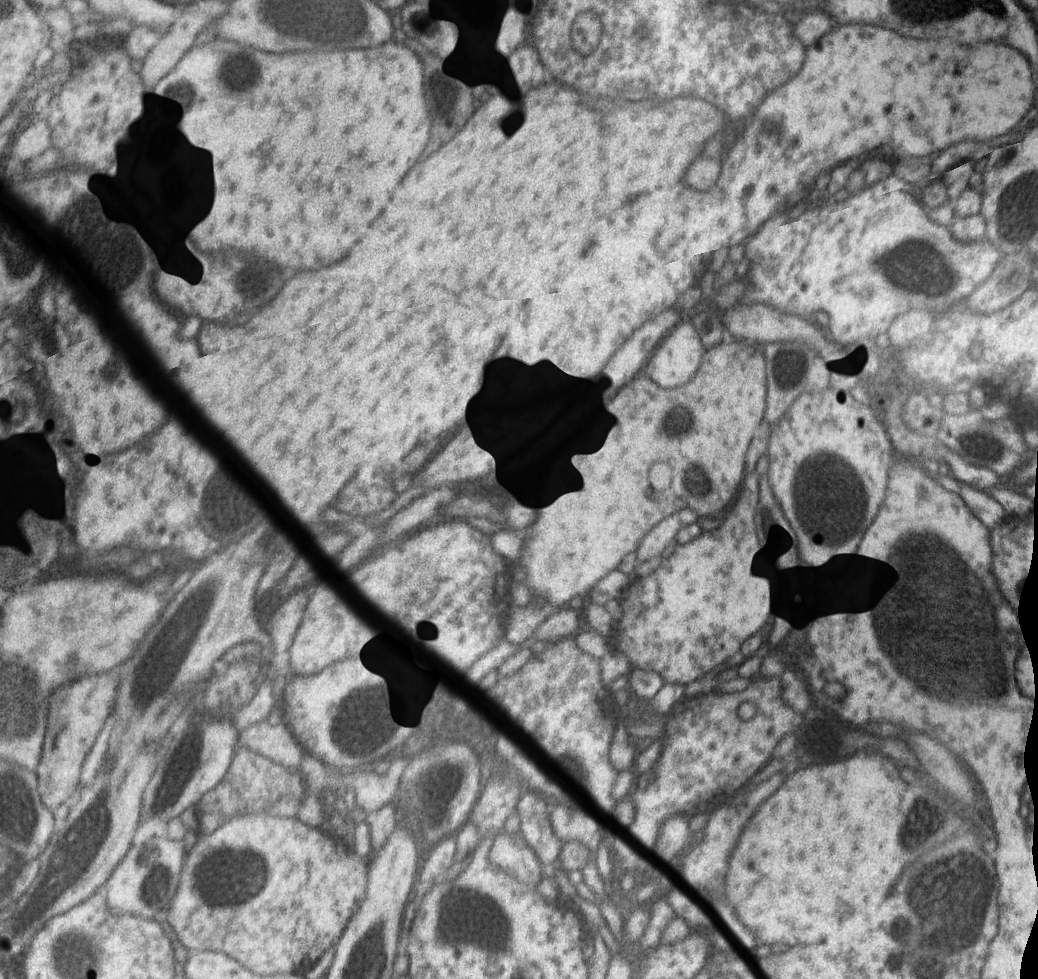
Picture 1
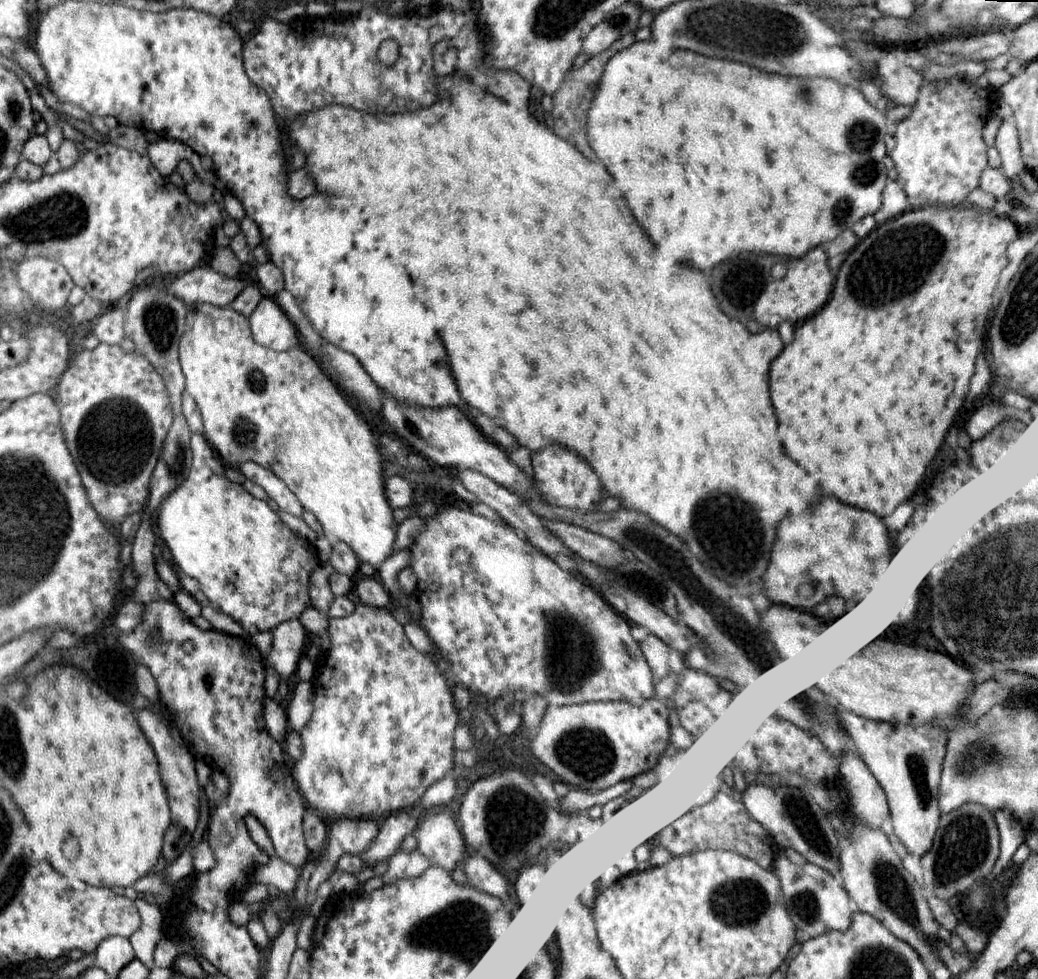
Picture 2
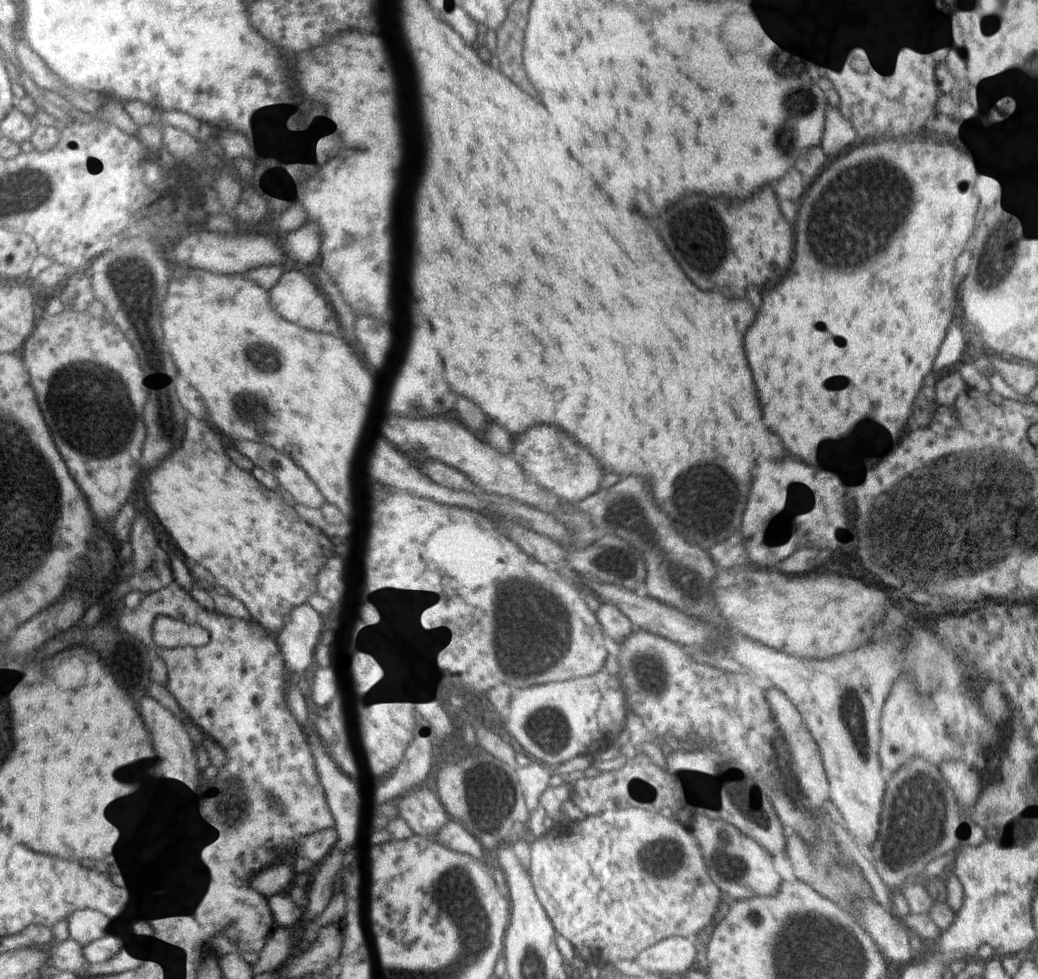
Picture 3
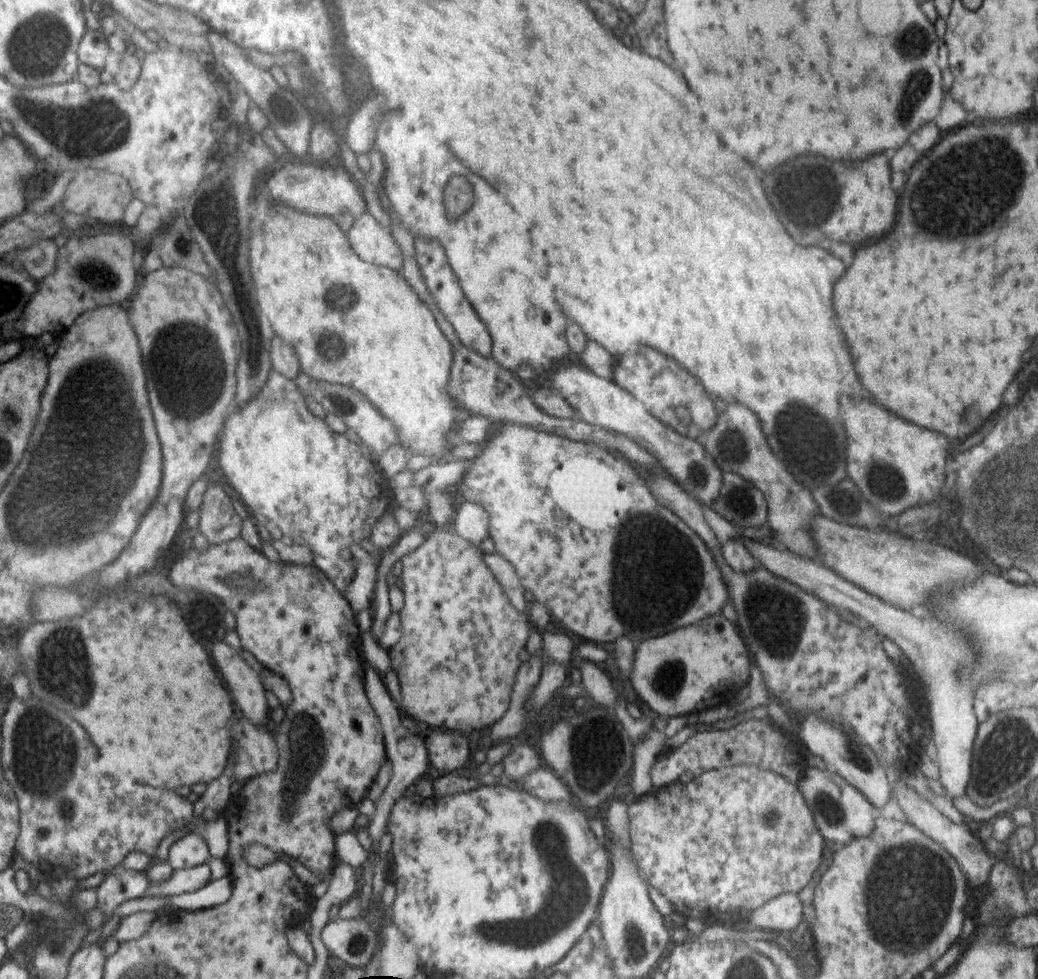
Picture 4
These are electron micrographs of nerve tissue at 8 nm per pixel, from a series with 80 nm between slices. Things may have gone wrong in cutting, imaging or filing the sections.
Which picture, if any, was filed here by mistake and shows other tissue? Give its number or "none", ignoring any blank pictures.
none

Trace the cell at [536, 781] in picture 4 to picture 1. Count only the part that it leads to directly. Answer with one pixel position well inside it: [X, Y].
[436, 865]

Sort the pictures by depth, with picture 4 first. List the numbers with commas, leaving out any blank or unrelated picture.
4, 3, 2, 1

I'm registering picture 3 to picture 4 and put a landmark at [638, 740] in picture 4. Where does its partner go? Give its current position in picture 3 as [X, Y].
[527, 788]

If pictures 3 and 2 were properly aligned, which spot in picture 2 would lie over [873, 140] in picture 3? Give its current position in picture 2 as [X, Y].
[919, 211]

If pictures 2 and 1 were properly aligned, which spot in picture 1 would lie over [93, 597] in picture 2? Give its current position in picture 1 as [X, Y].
[843, 675]

